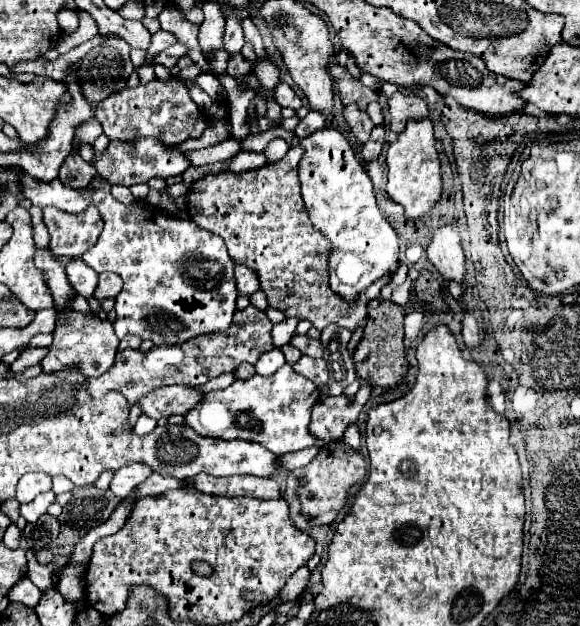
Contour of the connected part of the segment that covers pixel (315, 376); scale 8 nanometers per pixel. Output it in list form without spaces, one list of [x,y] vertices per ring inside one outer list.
[[[303,355],[295,365],[293,369],[301,375],[305,375],[307,379],[311,379],[315,385],[317,383],[327,383],[329,381],[329,369],[327,369],[327,363],[323,359],[311,359],[307,355]]]

